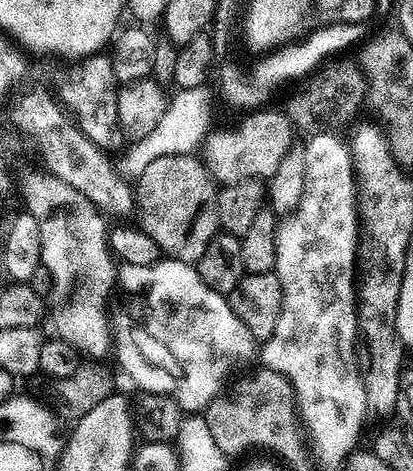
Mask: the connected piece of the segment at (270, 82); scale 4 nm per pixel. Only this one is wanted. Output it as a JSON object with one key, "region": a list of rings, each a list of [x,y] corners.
{"region":[[[333,23],[324,25],[311,33],[305,35],[300,41],[285,44],[260,56],[251,71],[241,70],[233,63],[225,63],[220,69],[218,66],[217,77],[219,81],[218,96],[231,107],[241,109],[240,111],[258,110],[266,103],[271,93],[287,79],[295,79],[307,73],[312,74],[331,54],[337,53],[351,45],[360,44],[369,33],[368,26],[362,23]]]}

